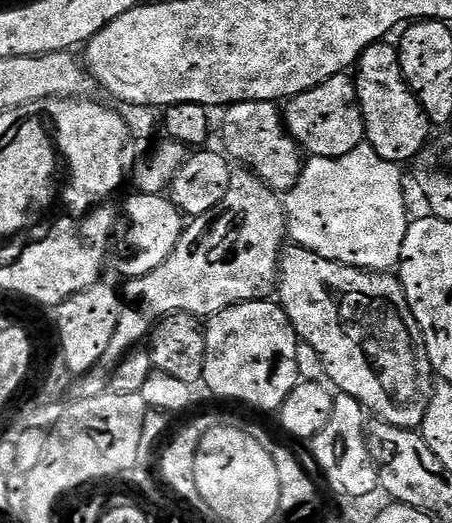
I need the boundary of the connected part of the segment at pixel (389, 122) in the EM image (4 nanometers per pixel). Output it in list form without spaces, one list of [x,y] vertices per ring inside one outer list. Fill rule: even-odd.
[[[379,46],[368,48],[354,68],[356,95],[360,99],[360,108],[364,114],[366,142],[374,149],[374,153],[378,153],[378,157],[386,157],[386,161],[391,163],[407,165],[427,145],[430,124],[414,93],[406,89],[404,74],[400,68],[399,50],[395,46],[388,47],[385,51],[380,50]]]

